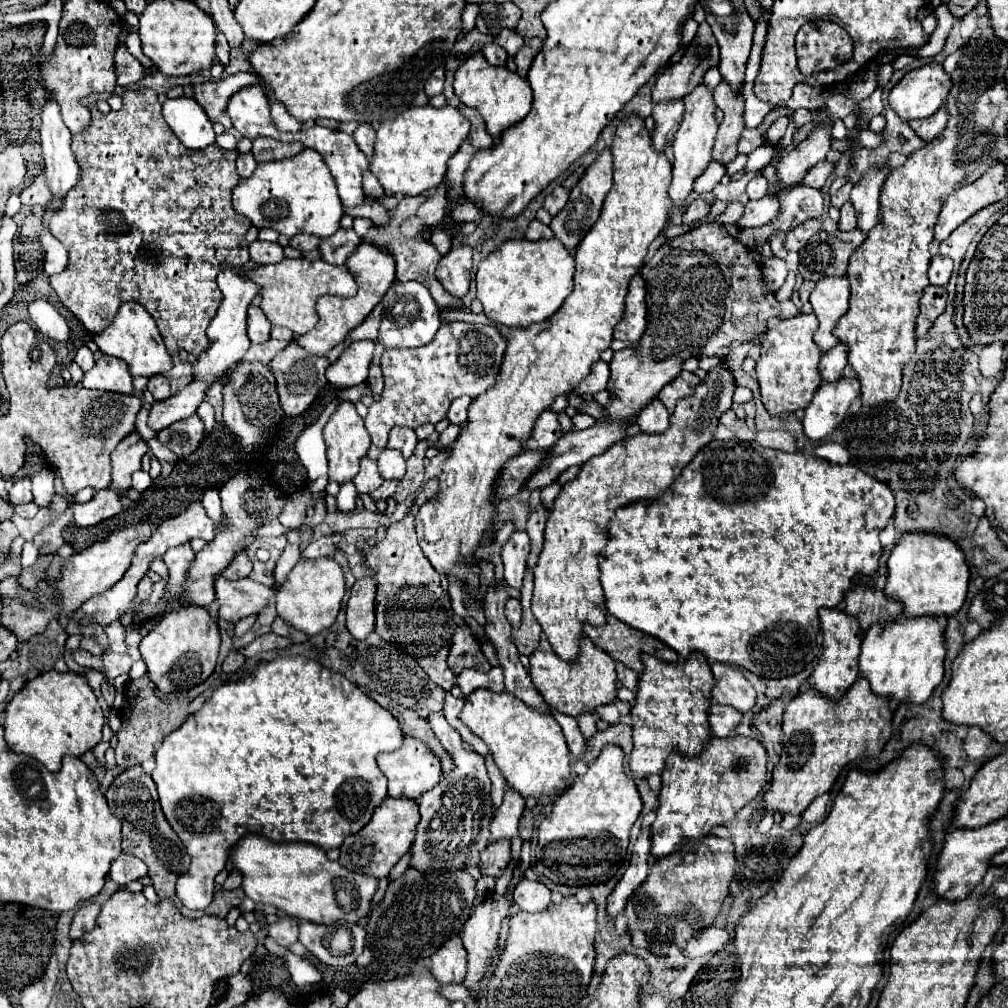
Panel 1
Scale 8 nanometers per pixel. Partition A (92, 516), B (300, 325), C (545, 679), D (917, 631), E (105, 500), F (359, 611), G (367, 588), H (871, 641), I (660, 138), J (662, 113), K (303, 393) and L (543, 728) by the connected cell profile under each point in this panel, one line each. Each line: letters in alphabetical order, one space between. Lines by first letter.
A E
B
C
D H
F G
I J
K
L

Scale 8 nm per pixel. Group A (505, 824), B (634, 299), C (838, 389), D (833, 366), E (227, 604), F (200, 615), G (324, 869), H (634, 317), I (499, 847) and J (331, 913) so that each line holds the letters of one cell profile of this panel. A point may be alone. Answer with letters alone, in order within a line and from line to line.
A
B H
C
D
E
F
G J
I

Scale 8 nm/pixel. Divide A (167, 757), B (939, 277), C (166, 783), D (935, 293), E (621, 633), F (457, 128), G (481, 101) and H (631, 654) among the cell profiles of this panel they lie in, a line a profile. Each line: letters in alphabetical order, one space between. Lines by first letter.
A C
B
D
E H
F
G

